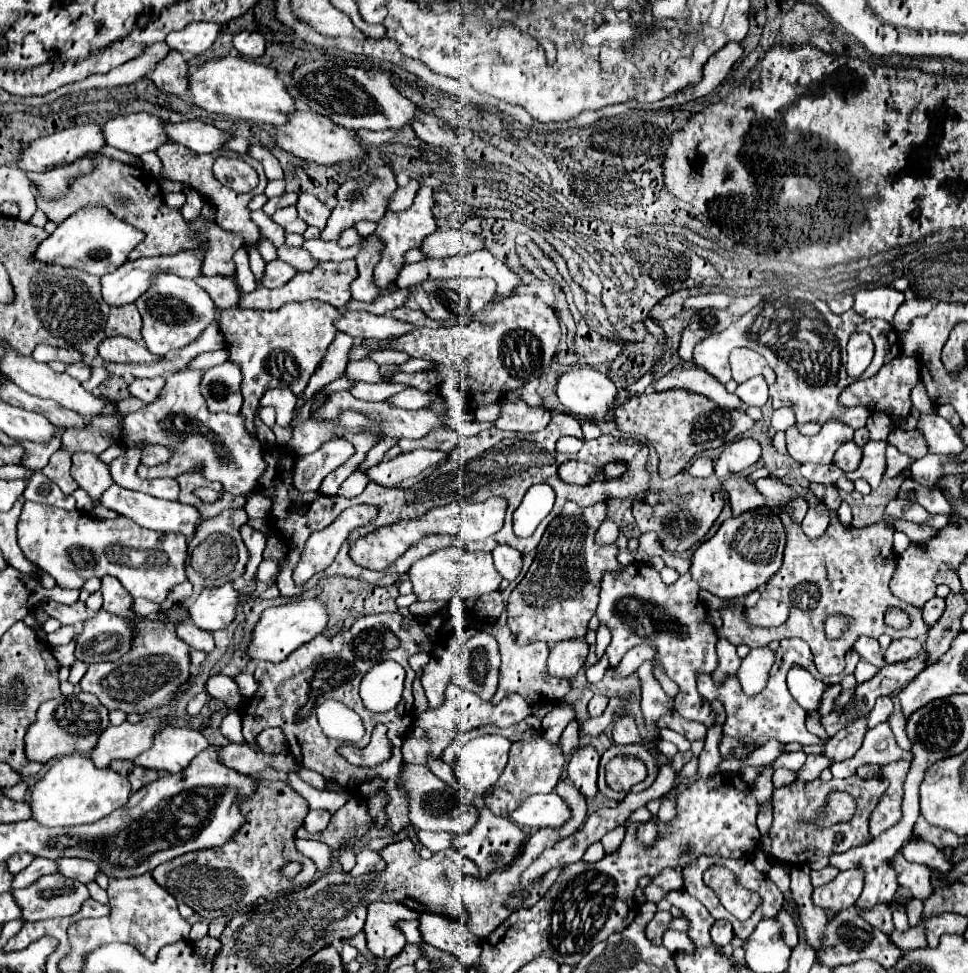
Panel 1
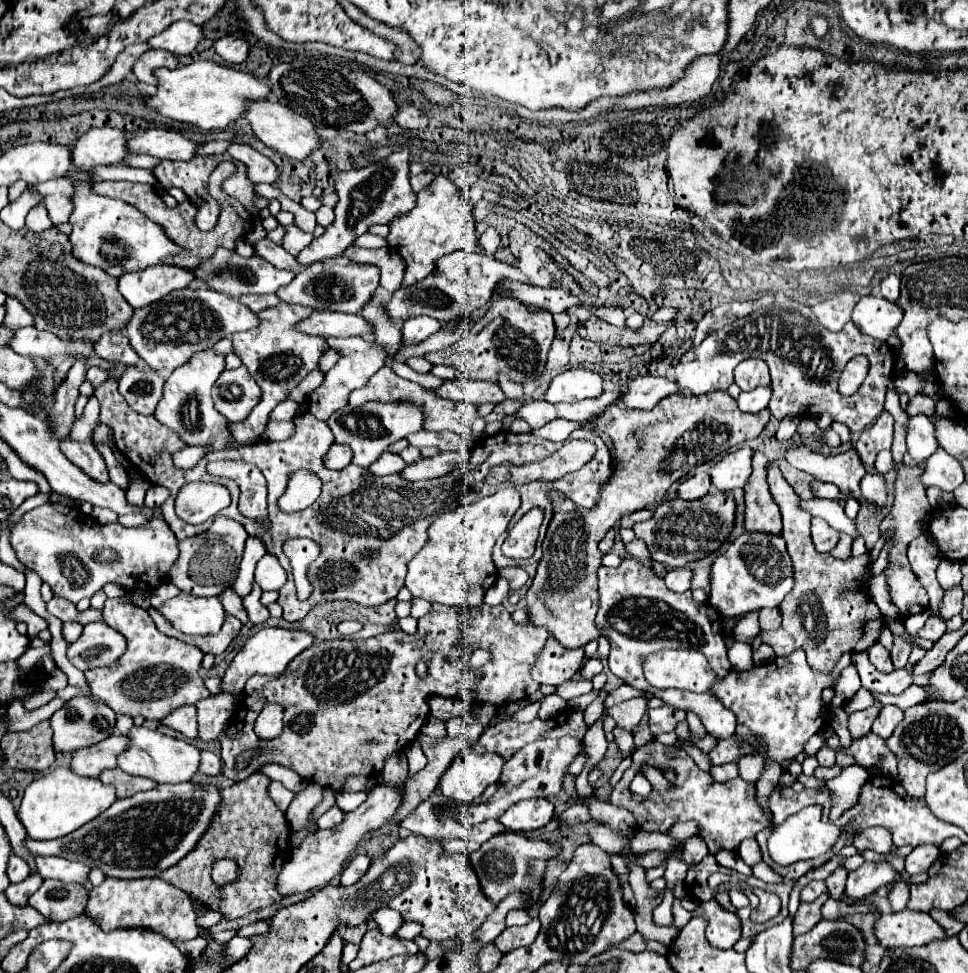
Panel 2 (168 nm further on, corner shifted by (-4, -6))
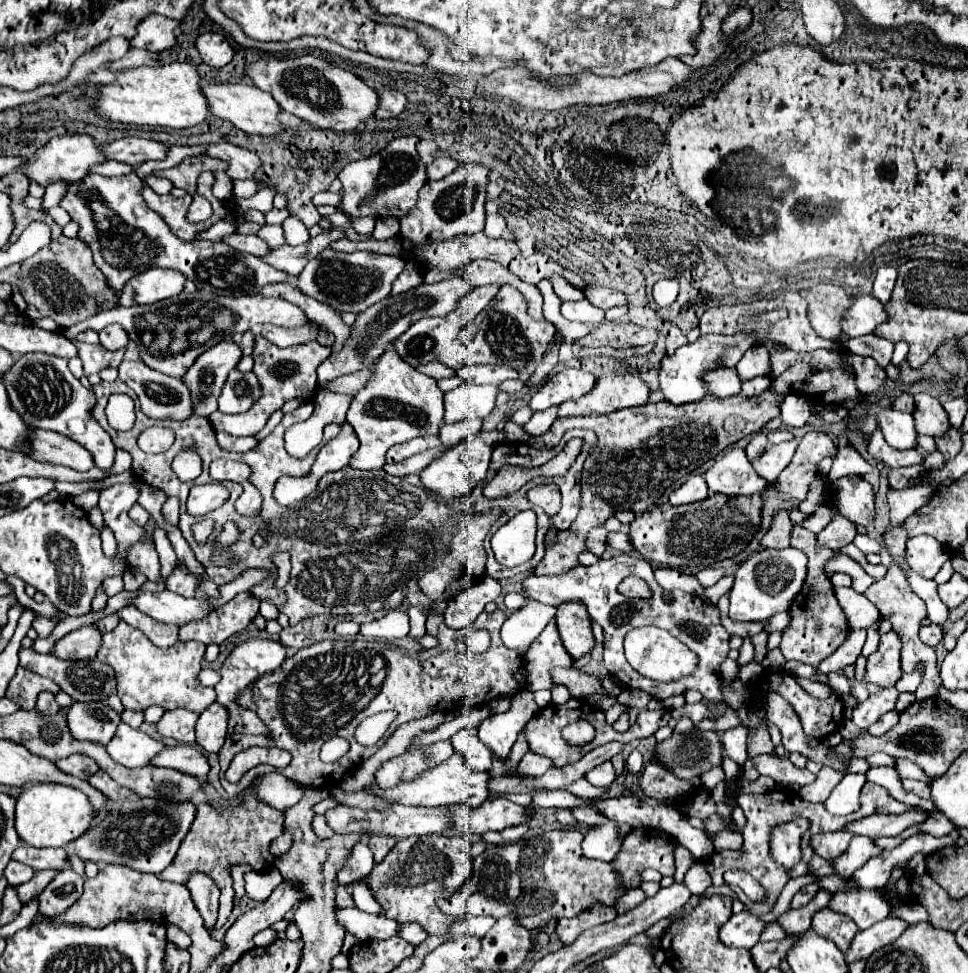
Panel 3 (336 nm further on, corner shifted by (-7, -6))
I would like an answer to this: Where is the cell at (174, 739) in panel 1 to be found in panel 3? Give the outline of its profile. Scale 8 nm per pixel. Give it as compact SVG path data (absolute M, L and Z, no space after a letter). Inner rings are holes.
M120 723L114 737L106 745L108 755L124 765L124 767L146 767L150 765L150 759L160 753L166 745L160 741L154 741L150 735L146 735L140 729L132 729L126 723Z

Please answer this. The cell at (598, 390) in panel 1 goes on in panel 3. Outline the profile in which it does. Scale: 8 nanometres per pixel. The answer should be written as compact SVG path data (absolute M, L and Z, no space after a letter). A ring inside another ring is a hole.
M564 369L556 375L550 375L546 383L530 397L530 409L532 411L546 411L548 407L560 405L568 399L580 399L594 387L596 377L580 371L580 369Z

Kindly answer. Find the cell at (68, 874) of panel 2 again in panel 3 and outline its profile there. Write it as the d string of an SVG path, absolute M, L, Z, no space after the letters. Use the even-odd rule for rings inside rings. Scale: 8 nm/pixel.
M20 845L12 853L14 861L26 863L34 871L42 869L66 869L68 865L68 851L66 849L42 849L38 851L36 847L30 845Z

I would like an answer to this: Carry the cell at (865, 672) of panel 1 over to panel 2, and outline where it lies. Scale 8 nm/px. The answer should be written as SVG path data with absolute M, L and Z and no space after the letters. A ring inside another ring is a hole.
M849 665L849 667L841 673L841 679L839 679L837 685L835 685L835 699L833 699L833 705L835 705L835 707L843 705L843 703L849 701L859 689L861 689L859 673L857 673L855 665Z

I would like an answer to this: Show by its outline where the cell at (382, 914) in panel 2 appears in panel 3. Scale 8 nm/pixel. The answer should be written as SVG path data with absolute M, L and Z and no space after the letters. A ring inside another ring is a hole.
M364 881L350 883L346 887L352 889L352 899L354 899L354 905L358 905L358 909L362 909L366 913L374 913L374 915L380 915L382 913L382 907L378 905L378 901L374 899L370 887Z

